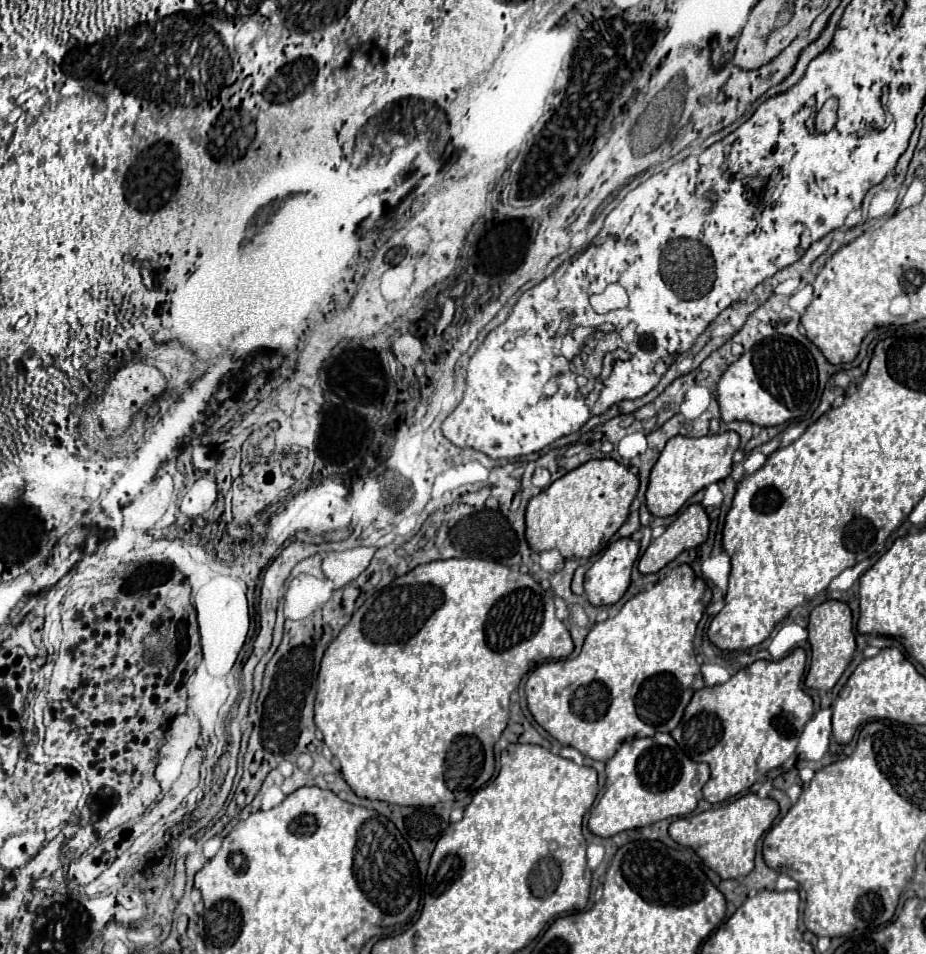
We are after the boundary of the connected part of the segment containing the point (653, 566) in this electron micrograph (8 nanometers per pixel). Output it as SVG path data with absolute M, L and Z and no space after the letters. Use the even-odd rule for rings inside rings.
M701 504L687 506L659 538L651 540L649 548L639 560L639 572L641 574L659 572L683 550L703 544L707 540L707 534L709 534L709 518L703 506Z

